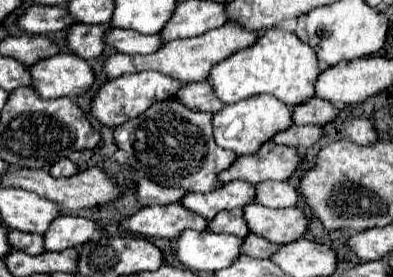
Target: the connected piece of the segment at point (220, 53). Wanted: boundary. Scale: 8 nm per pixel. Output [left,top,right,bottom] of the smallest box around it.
[102,24,258,84]

